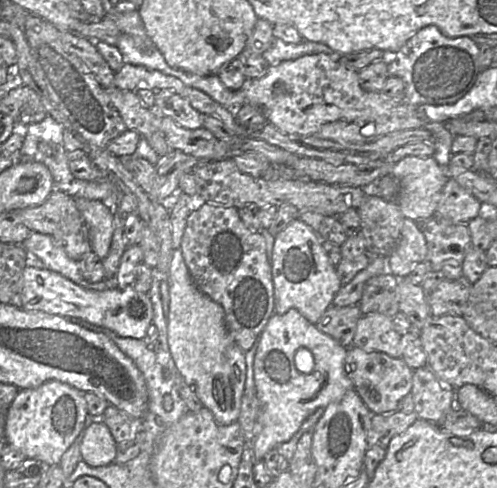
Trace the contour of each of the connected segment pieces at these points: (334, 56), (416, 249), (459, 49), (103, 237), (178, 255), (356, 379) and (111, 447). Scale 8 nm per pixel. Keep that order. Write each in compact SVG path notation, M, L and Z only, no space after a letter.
M275 38L272 46L261 56L269 66L277 66L284 61L296 60L304 55L325 53L334 61L339 61L341 54L328 46L312 41L302 40L299 44L286 43L280 38Z
M404 219L400 243L388 257L392 274L395 276L408 276L426 257L426 240L416 224L417 221Z
M435 25L419 30L387 63L388 75L402 79L404 102L411 106L453 104L473 86L480 72L479 45L471 38L449 38Z
M74 197L88 229L92 251L104 259L110 250L113 238L113 214L100 201Z
M181 248L174 249L169 275L170 307L168 316L168 345L173 360L185 381L208 408L219 425L238 421L246 381L245 352L231 335L223 307L205 295L194 282L184 261Z
M351 346L347 348L345 370L354 384L354 389L373 414L398 410L399 403L412 391L413 369L402 358L392 358L383 352L365 352Z
M93 418L81 433L82 460L92 467L102 467L115 462L117 443L101 418Z

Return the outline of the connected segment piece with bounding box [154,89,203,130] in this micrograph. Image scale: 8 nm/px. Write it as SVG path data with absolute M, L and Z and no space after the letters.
M161 89L154 93L154 99L154 110L170 117L179 126L191 130L203 128L203 115L180 95L169 89Z

